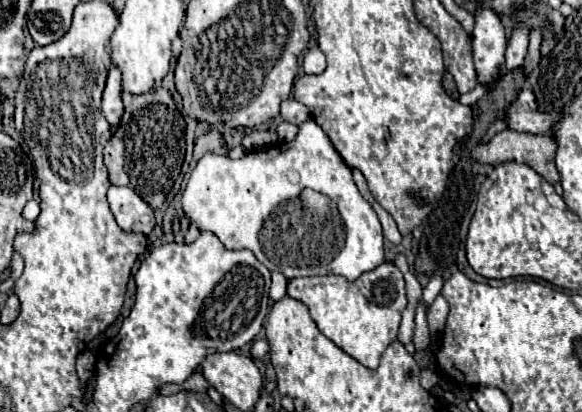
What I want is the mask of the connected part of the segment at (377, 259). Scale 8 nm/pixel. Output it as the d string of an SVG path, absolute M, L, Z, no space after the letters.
M313 119L299 125L299 133L293 141L277 143L271 149L249 151L237 161L207 153L193 169L181 203L185 215L201 231L215 233L227 249L253 251L269 271L279 271L287 279L303 275L341 275L347 281L355 281L359 275L385 263L381 223L373 207L355 187L351 169Z

